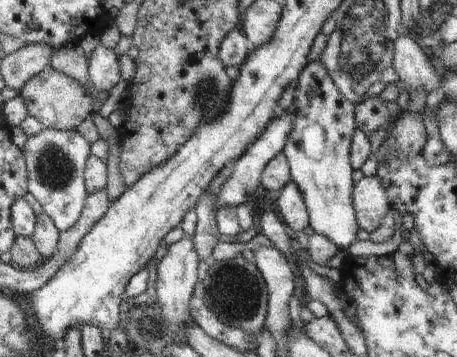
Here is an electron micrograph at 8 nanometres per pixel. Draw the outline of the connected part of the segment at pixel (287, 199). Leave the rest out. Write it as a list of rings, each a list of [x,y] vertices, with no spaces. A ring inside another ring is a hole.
[[[289,182],[279,194],[274,196],[277,200],[279,214],[283,216],[285,224],[291,227],[295,233],[303,231],[310,226],[307,206],[297,184]]]

